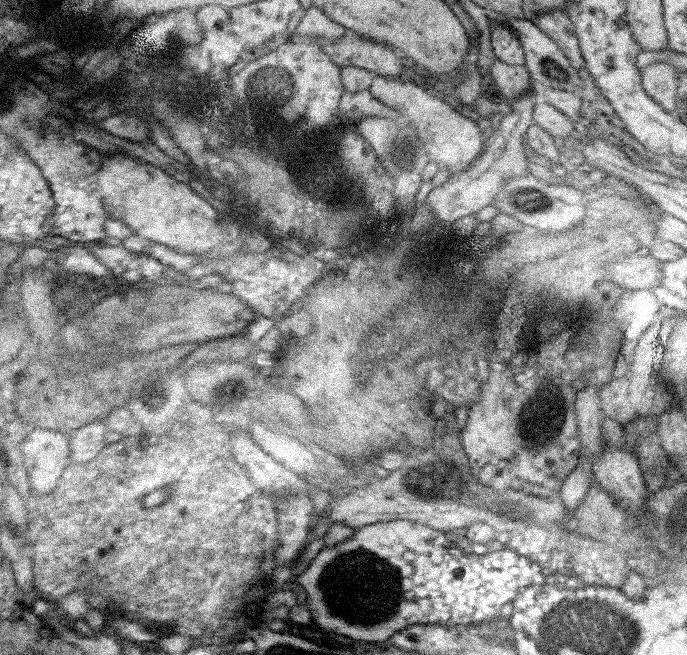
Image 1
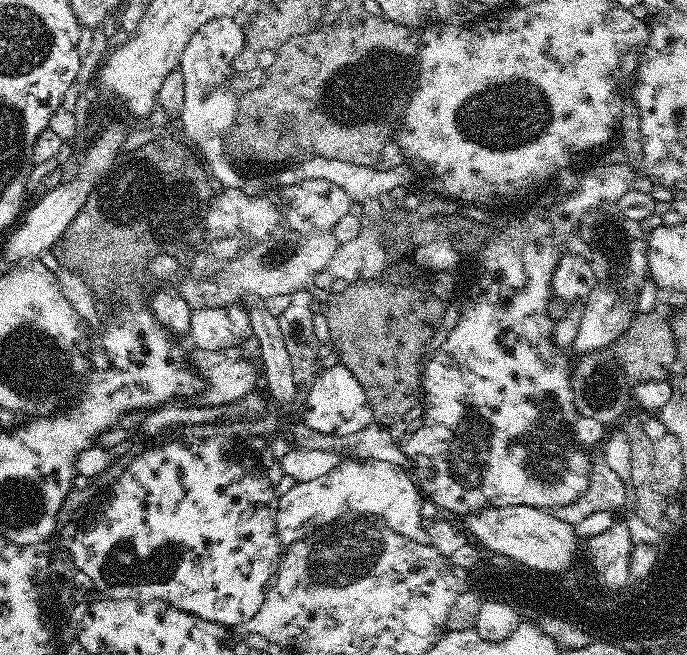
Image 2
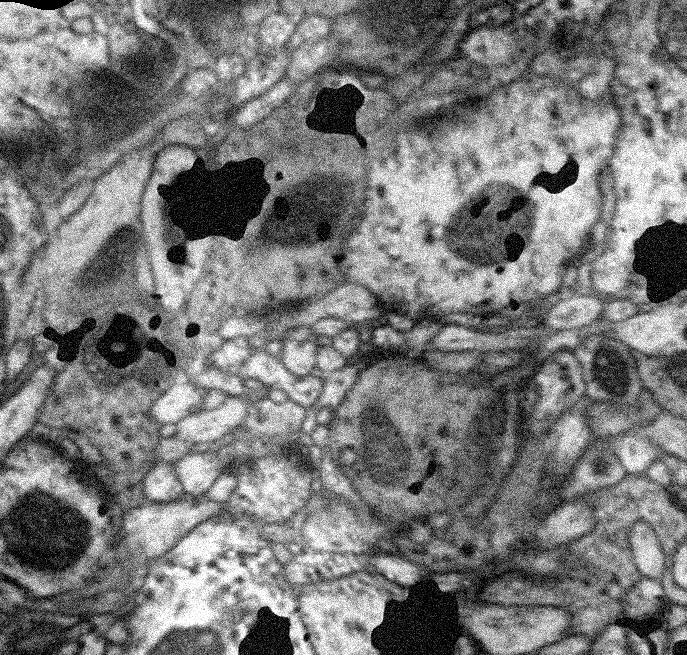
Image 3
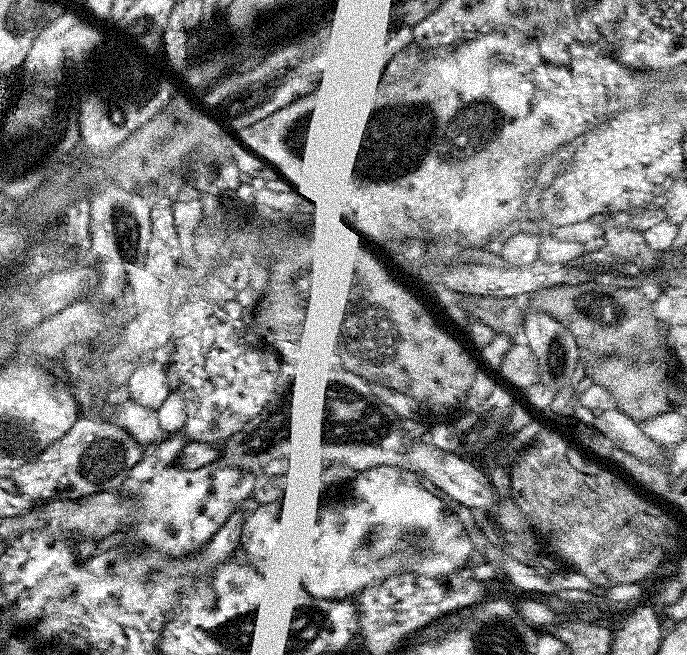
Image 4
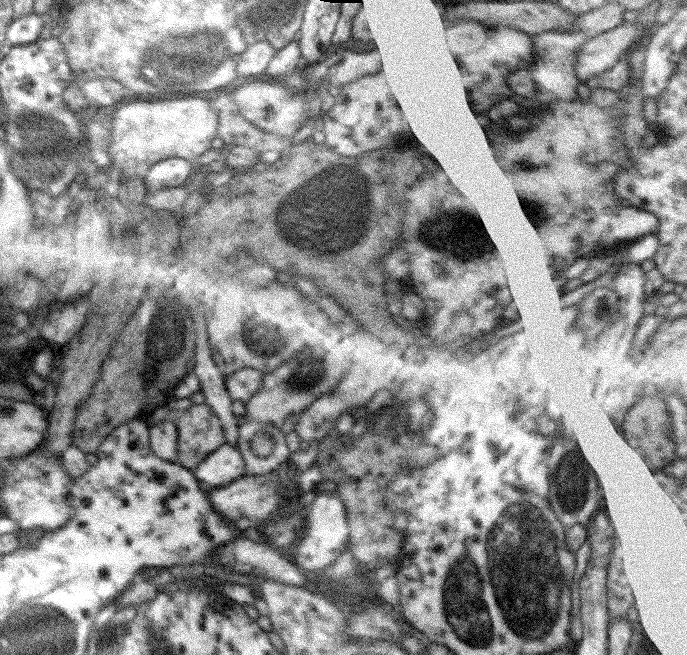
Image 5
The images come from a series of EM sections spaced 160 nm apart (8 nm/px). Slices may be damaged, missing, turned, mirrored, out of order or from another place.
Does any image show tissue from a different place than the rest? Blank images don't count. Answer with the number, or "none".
none

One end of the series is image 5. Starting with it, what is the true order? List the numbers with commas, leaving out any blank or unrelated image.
5, 2, 3, 4, 1

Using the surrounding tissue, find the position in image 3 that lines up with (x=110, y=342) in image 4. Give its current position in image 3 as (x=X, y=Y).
(x=143, y=441)

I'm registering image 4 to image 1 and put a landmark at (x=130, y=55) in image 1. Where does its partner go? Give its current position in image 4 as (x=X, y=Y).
(x=622, y=48)

